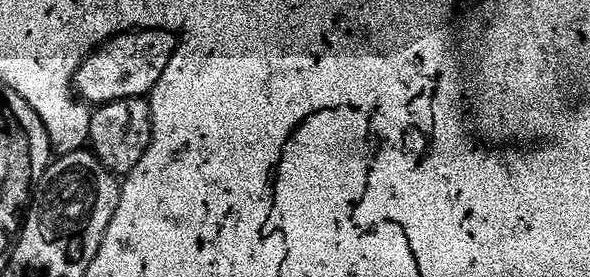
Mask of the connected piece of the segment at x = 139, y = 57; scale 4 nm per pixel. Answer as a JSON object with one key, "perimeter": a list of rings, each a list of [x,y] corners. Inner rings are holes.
{"perimeter":[[[129,31],[125,35],[116,35],[85,58],[83,65],[77,71],[77,76],[73,78],[72,90],[89,105],[148,96],[149,92],[155,89],[159,77],[163,77],[163,69],[167,69],[178,42],[178,36],[171,31]]]}

